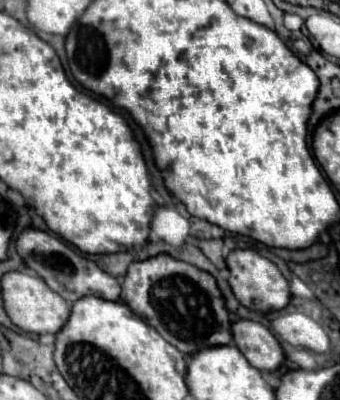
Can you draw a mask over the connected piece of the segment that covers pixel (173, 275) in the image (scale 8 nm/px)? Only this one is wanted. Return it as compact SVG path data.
M167 254L145 262L133 262L123 280L121 300L185 356L191 356L201 348L227 346L233 342L229 310L215 278L209 272Z

